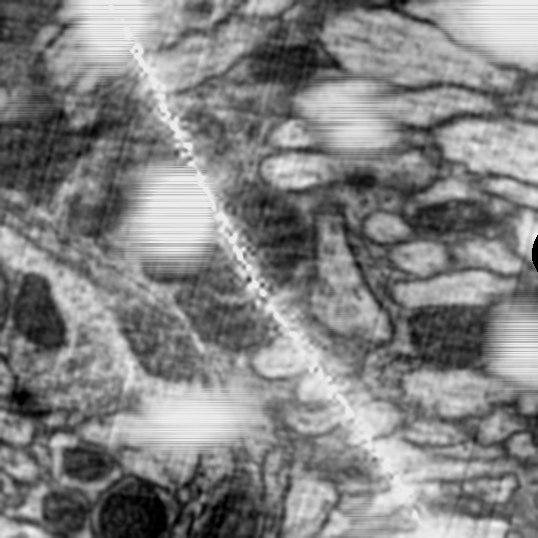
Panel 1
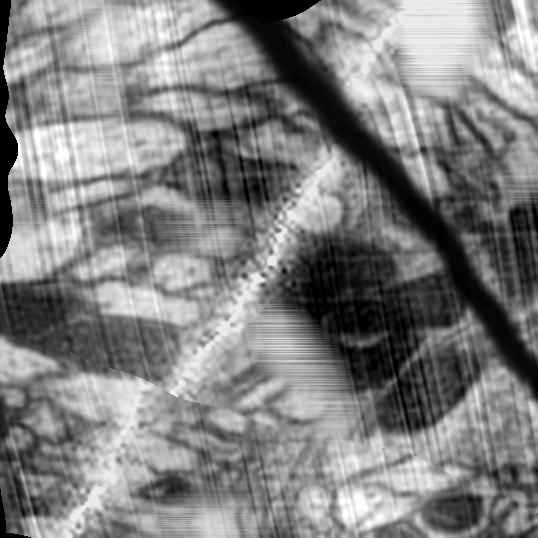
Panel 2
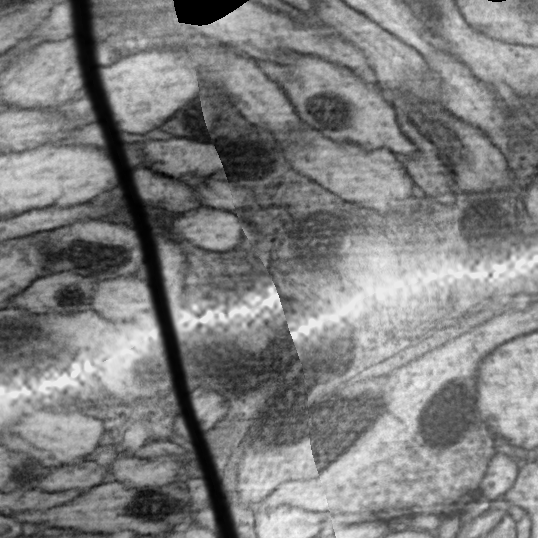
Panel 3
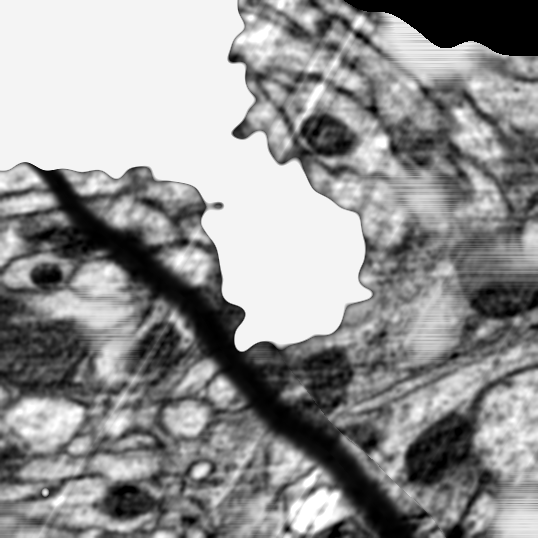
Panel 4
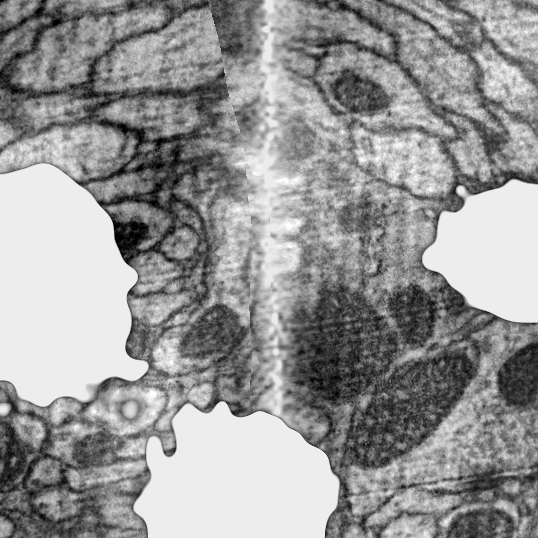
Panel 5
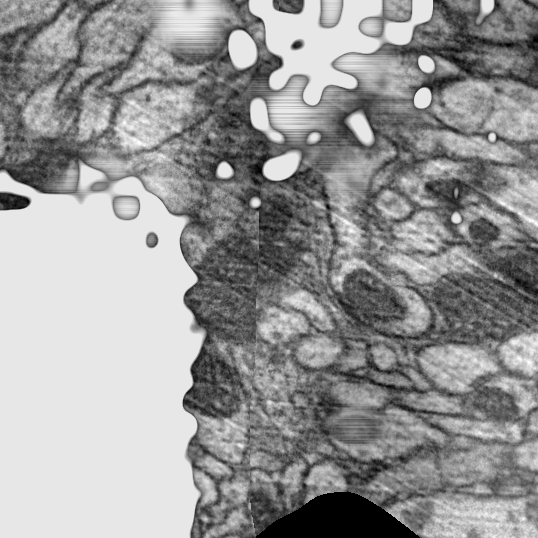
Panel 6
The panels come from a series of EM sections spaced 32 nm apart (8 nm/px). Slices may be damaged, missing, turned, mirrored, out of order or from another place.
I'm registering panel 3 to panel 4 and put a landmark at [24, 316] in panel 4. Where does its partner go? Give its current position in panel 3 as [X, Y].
[51, 341]

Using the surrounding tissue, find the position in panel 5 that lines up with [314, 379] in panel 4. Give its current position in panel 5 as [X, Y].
[398, 318]

